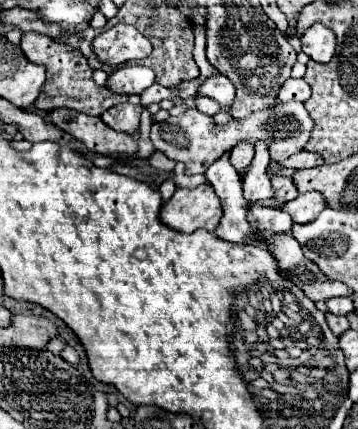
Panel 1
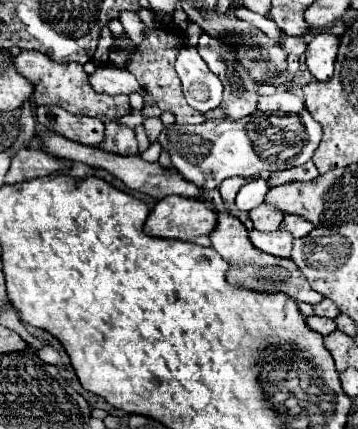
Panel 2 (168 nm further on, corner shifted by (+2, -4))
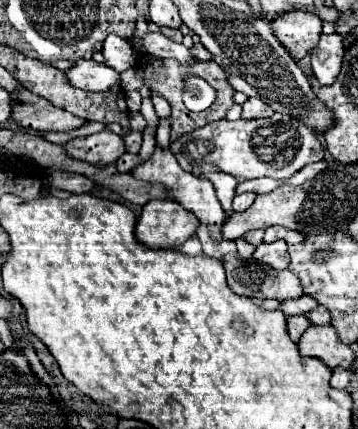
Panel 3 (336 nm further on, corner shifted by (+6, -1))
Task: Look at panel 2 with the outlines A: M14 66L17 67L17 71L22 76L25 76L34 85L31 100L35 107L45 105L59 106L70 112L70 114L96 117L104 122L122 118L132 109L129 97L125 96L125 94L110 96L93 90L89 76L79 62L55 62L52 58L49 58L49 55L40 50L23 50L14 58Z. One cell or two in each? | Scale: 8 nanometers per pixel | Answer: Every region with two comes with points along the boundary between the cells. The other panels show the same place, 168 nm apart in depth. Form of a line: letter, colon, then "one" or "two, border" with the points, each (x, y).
A: one

